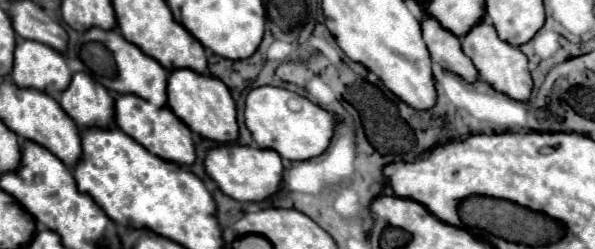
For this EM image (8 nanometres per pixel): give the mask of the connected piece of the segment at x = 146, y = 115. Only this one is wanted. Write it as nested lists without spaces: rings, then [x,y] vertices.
[[[120,94],[114,100],[114,124],[130,138],[140,142],[148,152],[168,162],[176,162],[180,166],[190,166],[194,162],[192,132],[188,126],[184,126],[184,122],[180,122],[180,118],[176,118],[176,114],[172,114],[172,110],[168,110],[168,106],[156,108],[136,94]]]

